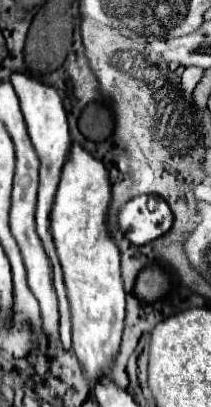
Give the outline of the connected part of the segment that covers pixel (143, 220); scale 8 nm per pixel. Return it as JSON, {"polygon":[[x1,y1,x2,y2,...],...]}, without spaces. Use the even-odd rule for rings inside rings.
{"polygon":[[134,197,122,205,118,213,118,227,132,245,144,245,164,235,172,225,172,211,164,199,156,209,148,209,148,197]]}

